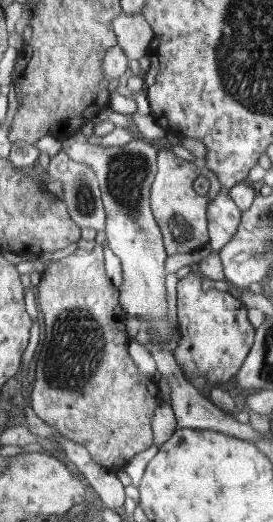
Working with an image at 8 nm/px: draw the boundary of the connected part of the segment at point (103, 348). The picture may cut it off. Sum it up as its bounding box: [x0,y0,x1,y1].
[32,245,163,469]

